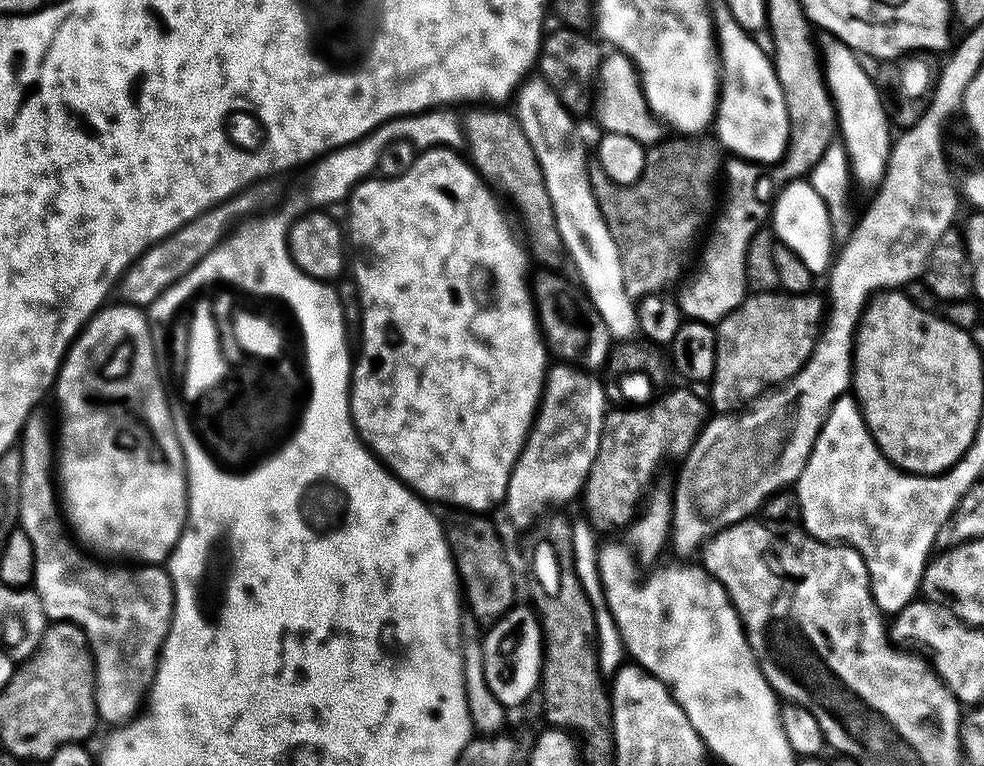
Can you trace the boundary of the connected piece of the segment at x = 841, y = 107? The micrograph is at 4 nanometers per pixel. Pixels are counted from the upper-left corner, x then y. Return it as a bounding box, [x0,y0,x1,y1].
[818,34,890,166]

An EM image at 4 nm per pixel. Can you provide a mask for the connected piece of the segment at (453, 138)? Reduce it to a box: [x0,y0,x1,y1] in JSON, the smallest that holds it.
[308,110,466,206]

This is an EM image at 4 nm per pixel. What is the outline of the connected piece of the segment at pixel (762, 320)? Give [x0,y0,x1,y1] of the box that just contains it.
[706,290,826,414]

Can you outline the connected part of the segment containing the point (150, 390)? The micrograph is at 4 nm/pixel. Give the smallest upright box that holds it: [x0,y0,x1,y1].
[54,302,188,566]

